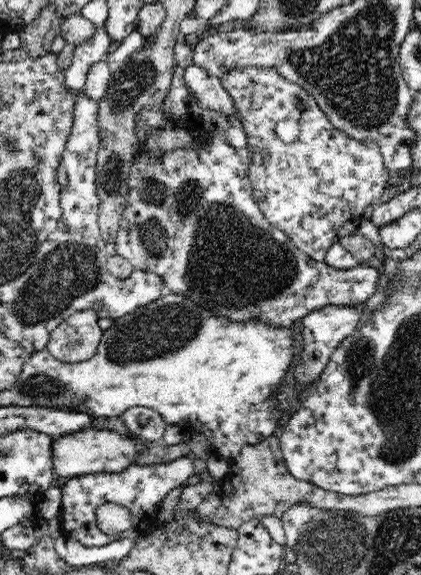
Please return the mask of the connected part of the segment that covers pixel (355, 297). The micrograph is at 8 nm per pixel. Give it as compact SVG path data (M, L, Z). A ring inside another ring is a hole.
M177 64L174 65L174 80L166 96L164 113L176 121L174 125L196 135L196 141L203 140L204 148L164 151L158 164L151 162L145 149L140 148L135 153L127 179L127 205L123 207L120 231L115 238L117 255L130 261L135 270L161 276L166 292L187 296L215 316L223 316L236 323L261 320L273 328L286 328L312 310L326 305L351 307L364 304L377 293L375 283L383 277L378 266L366 264L351 269L335 269L325 261L311 259L287 234L270 225L252 196L253 188L248 176L251 163L249 150L232 148L223 140L223 131L232 126L229 119L223 112L213 112L195 104L184 79L184 69Z

